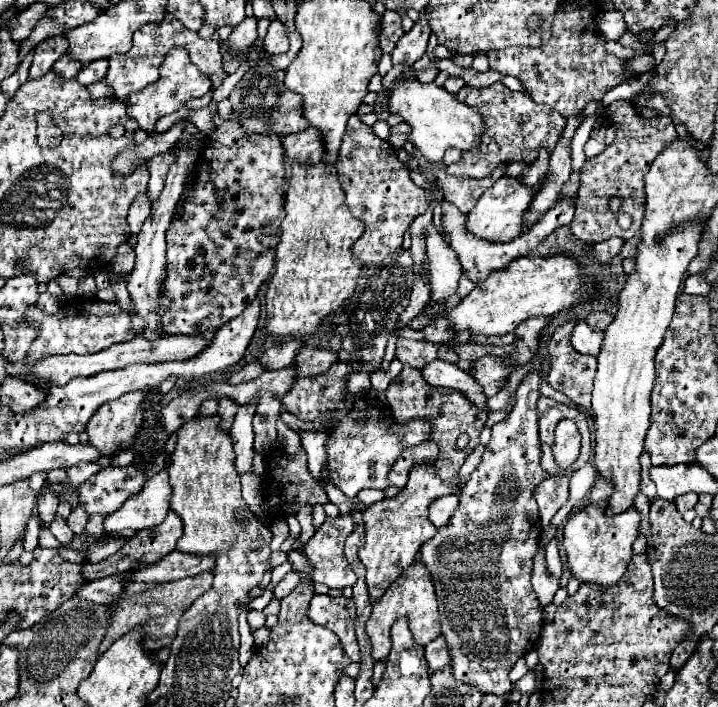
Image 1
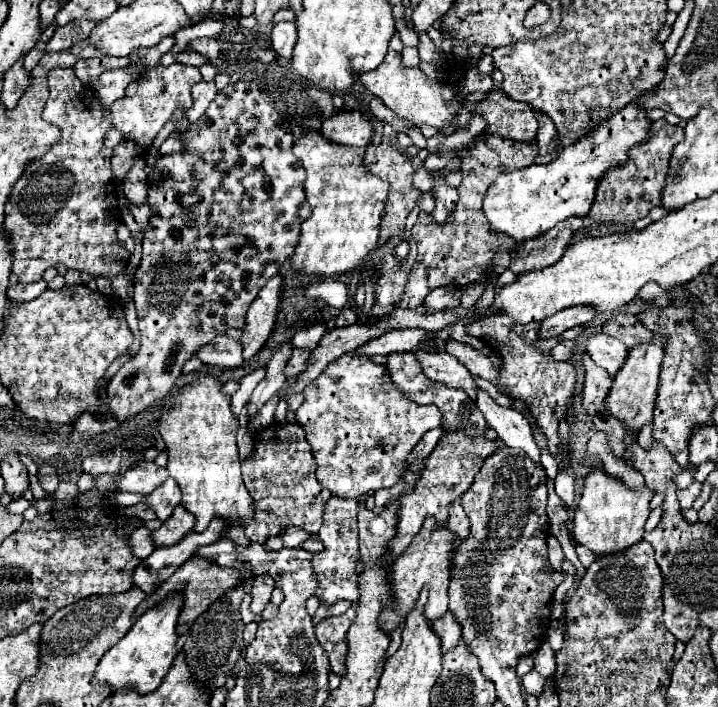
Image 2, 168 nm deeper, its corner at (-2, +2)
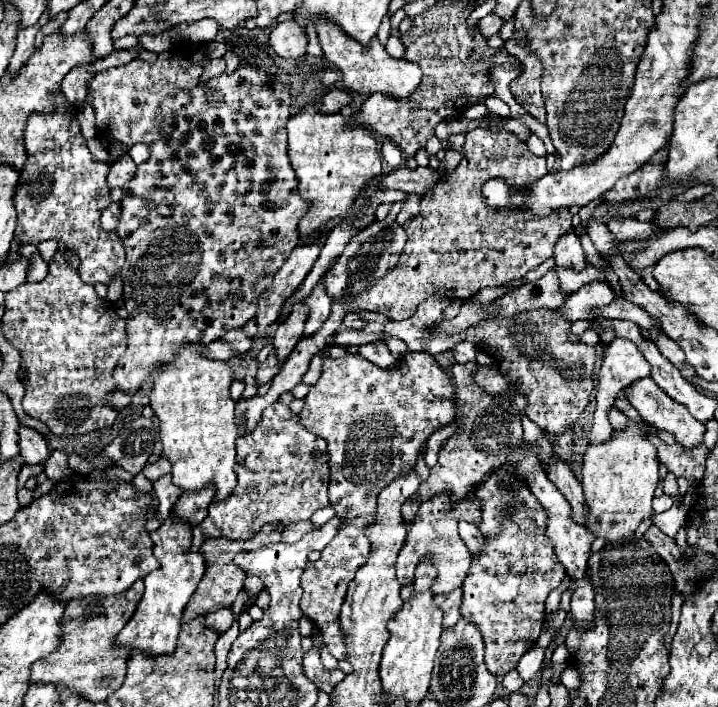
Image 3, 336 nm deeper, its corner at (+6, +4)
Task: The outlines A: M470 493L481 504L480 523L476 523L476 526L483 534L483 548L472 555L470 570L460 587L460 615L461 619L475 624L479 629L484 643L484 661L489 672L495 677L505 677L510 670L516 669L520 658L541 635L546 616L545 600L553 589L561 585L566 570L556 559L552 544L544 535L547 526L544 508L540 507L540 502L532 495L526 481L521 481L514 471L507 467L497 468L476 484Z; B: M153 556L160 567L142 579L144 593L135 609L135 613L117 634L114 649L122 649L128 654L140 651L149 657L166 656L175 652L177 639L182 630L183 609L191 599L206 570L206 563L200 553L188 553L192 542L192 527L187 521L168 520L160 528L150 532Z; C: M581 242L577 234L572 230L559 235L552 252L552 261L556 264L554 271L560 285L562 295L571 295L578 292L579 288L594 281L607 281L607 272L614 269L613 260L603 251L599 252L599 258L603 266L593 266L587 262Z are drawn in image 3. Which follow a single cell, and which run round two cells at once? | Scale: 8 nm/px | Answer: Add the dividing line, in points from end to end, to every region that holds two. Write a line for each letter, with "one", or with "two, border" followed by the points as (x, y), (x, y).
A: one
B: one
C: two, border (584, 260), (580, 266), (571, 264), (564, 266), (556, 265)

